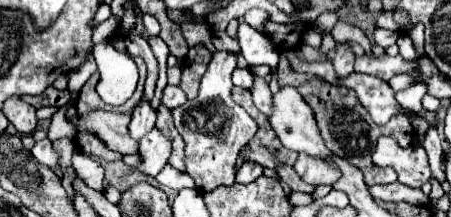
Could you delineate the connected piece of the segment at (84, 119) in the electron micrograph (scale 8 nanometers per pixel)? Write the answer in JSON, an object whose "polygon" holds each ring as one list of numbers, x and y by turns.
{"polygon":[[88,112,84,116,74,116,72,122,78,130,88,130,100,136,100,140,114,152,138,154,138,142,128,134,132,112]]}

